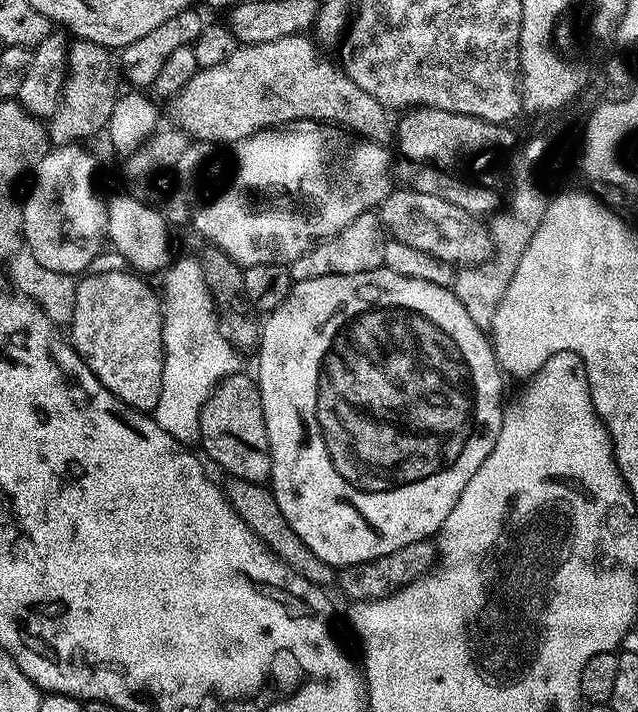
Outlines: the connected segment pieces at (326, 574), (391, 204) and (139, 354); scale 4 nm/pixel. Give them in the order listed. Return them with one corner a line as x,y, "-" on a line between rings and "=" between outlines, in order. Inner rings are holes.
229,479
223,485
222,491
227,496
230,506
236,511
236,516
242,518
242,522
246,522
246,526
250,526
250,530
254,530
254,534
269,550
276,555
282,562
286,562
286,566
290,566
290,570
294,570
302,578
306,578
306,582
317,586
328,586
326,584
335,585
338,580
337,569
332,568
326,562
322,562
317,558
307,546
299,540
294,534
294,530
290,530
290,526
286,522
286,518
282,518
282,510
278,510
278,502
273,498
271,491
264,484
254,484
245,480
=
399,188
389,192
384,203
378,209
380,222
384,225
387,235
391,239
406,242
406,246
414,246
414,250
422,250
453,266
477,266
487,264
489,260
493,259
494,247
491,231
485,225
483,228
475,215
464,209
459,209
453,203
444,202
435,191
414,192
410,188
=
132,270
122,272
95,271
77,283
74,298
74,318
70,325
70,343
84,359
86,366
122,402
140,412
155,413
158,394
162,394
162,366
164,365
164,313
162,300
147,284
143,275

